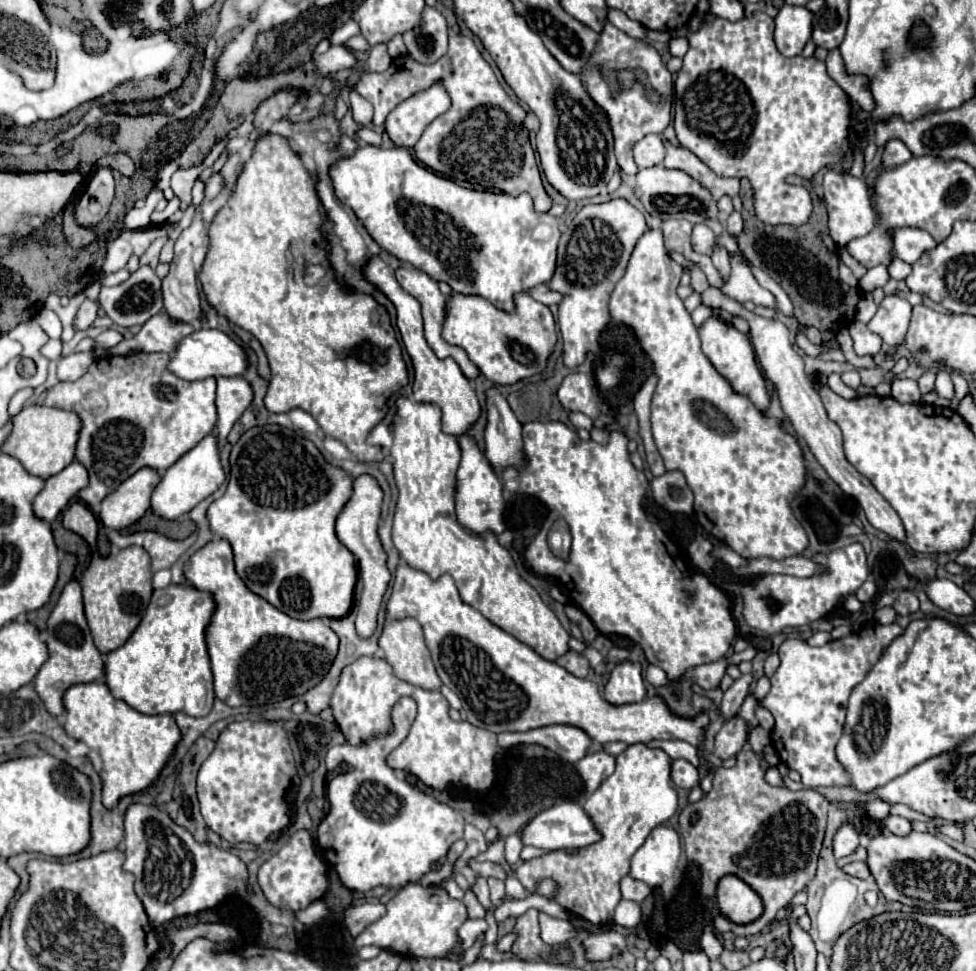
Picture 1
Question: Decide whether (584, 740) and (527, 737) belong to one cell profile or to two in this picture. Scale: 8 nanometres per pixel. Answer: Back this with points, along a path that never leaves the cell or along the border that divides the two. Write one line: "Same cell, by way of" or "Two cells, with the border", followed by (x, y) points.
Same cell, by way of (581, 738), (568, 737), (558, 733)

